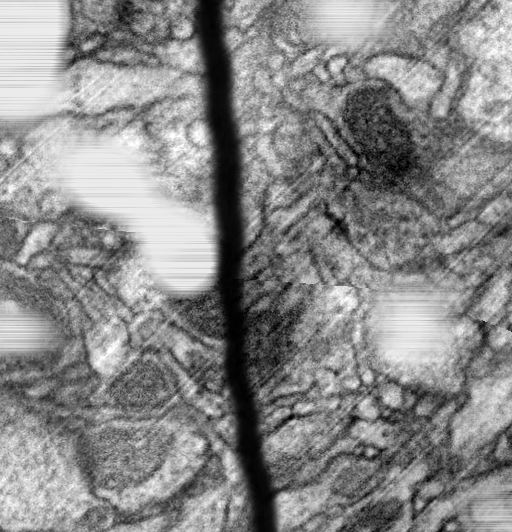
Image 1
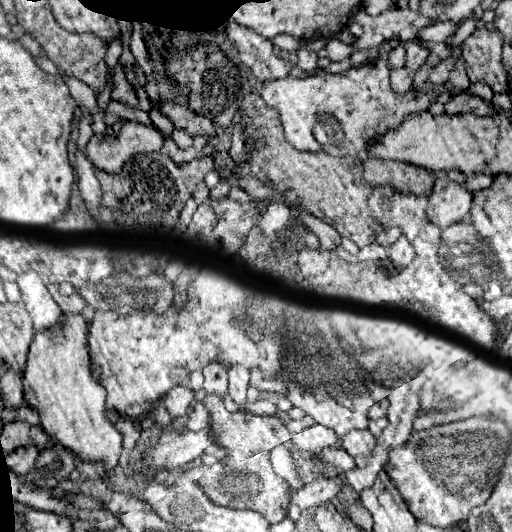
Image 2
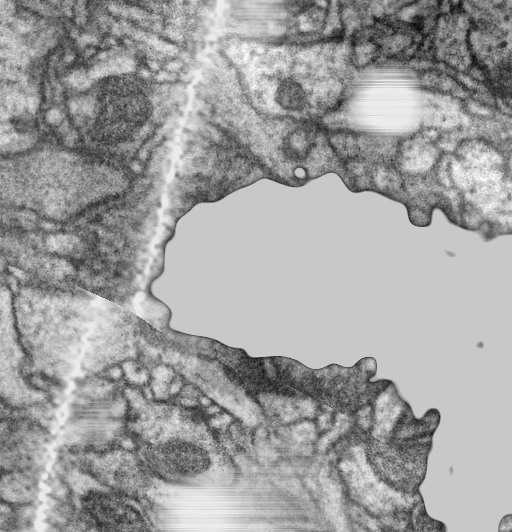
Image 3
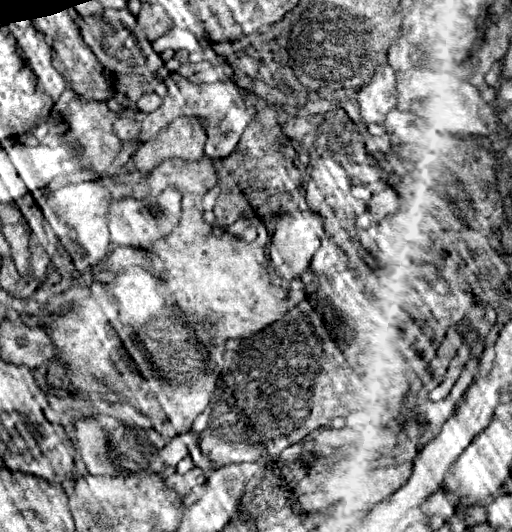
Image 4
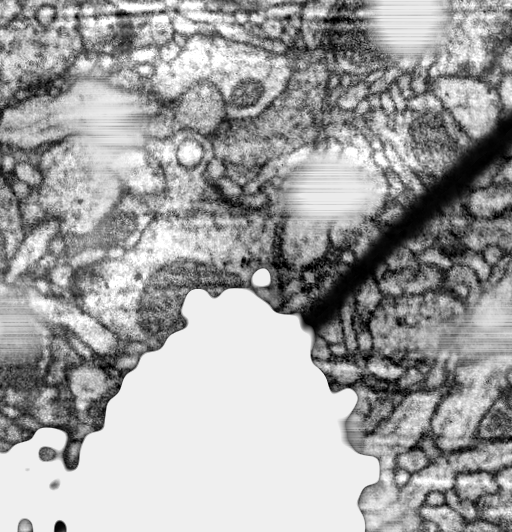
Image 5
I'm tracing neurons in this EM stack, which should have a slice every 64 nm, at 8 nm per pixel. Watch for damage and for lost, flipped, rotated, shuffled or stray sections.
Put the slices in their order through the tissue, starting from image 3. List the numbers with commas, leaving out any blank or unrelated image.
3, 2, 1, 5, 4

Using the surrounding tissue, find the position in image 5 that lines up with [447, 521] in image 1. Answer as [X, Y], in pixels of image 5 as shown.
[433, 494]

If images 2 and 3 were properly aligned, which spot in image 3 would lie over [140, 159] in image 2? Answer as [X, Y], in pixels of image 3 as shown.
[110, 83]

